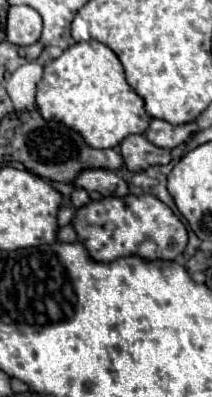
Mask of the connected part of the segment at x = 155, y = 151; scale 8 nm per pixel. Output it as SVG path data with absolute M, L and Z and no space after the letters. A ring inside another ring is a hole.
M128 135L120 143L120 153L128 171L146 171L152 165L166 165L172 161L171 151L160 149L144 135Z

